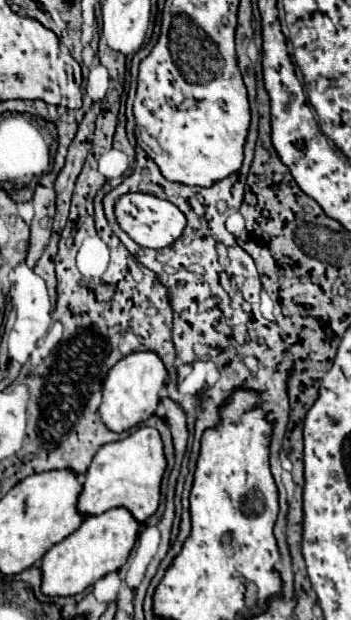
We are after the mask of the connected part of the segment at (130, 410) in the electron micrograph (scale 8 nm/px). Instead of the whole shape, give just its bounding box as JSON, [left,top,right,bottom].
[99,351,167,433]

